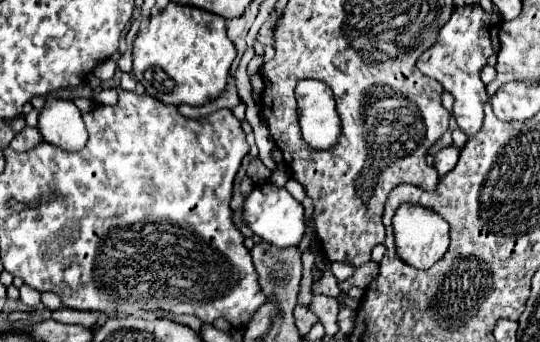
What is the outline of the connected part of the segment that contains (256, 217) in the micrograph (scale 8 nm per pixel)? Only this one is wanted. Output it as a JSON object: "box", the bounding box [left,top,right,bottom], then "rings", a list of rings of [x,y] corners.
{"box":[244,183,306,249],"rings":[[[272,183],[256,185],[254,191],[246,197],[244,221],[258,237],[262,237],[264,241],[268,241],[276,247],[282,247],[282,249],[300,245],[300,241],[306,233],[306,219],[304,219],[302,203],[298,203],[286,189],[278,189]]]}

